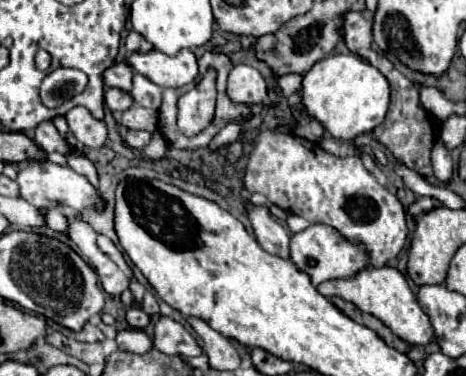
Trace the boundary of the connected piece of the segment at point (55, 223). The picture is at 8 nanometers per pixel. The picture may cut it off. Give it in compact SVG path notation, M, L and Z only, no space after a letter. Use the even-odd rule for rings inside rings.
M39 209L39 211L41 211L41 215L45 217L45 221L47 221L47 225L51 229L61 231L61 233L67 233L67 219L65 219L65 215L59 209L51 209L51 211Z

